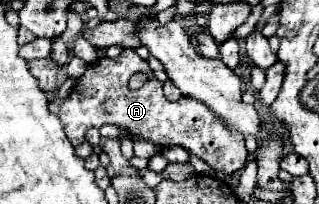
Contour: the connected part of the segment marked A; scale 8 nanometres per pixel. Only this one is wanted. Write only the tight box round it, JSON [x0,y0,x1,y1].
[48,49,248,175]

